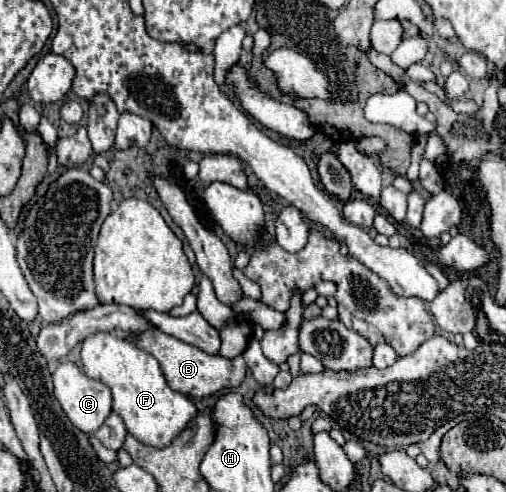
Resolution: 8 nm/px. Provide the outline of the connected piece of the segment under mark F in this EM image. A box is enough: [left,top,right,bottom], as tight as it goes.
[81,332,197,448]

